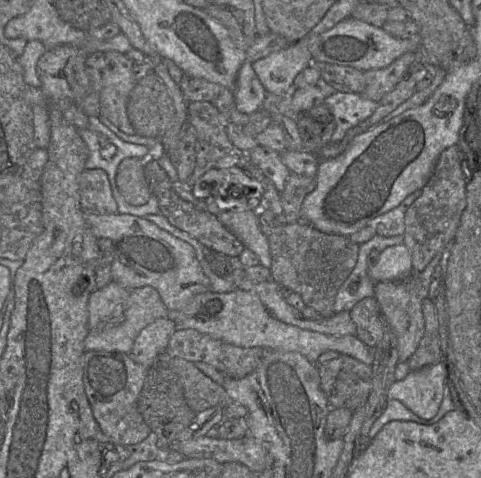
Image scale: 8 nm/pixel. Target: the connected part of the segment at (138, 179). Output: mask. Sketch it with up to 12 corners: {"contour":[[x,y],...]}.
{"contour":[[140,158],[120,162],[116,184],[132,206],[152,196]]}

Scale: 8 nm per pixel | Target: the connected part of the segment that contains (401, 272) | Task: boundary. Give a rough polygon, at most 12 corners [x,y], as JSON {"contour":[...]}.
{"contour":[[404,244],[386,248],[368,273],[375,283],[414,273]]}

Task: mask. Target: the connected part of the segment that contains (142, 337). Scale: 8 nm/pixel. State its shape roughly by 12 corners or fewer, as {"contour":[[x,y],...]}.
{"contour":[[160,318],[134,341],[130,357],[151,368],[166,351],[173,321]]}

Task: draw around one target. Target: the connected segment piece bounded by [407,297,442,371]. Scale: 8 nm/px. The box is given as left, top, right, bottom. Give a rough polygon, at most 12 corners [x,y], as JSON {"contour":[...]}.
{"contour":[[423,301],[425,334],[407,361],[411,371],[442,362],[437,311]]}

